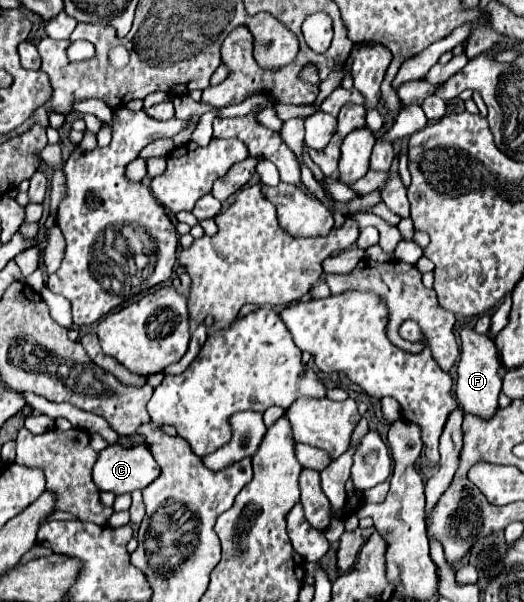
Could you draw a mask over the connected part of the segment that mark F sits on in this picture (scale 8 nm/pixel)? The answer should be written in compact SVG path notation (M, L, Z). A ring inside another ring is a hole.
M470 327L460 331L460 361L456 369L456 399L464 413L474 413L478 417L490 419L498 409L498 395L502 389L500 377L500 357L494 341L488 335L480 335Z

